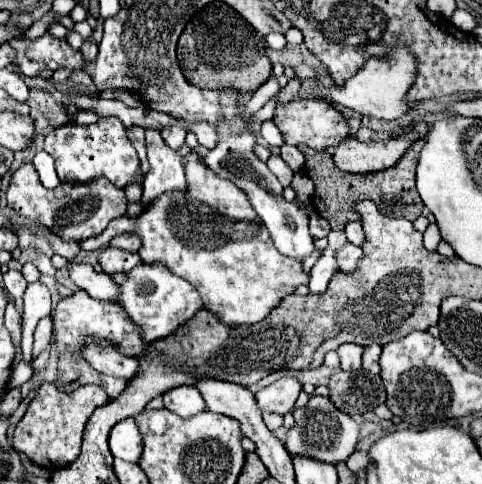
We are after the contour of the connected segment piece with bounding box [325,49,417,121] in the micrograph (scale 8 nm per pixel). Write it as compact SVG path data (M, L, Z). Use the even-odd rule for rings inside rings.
M395 49L389 59L369 59L363 65L363 69L357 75L353 75L343 87L333 85L325 95L331 101L341 103L363 115L391 121L415 107L415 103L405 103L405 95L413 83L415 73L417 73L417 67L415 67L413 53L409 49Z

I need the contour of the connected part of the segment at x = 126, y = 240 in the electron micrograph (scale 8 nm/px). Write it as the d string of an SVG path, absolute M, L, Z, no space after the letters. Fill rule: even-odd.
M125 233L125 235L119 235L115 237L109 247L115 247L115 249L123 249L123 251L129 251L129 253L137 253L139 247L141 247L141 239L133 233Z

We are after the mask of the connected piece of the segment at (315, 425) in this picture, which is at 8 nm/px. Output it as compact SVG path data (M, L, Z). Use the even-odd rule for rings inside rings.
M313 395L305 407L293 409L293 419L295 425L289 429L285 439L285 447L293 457L315 457L317 461L335 465L339 461L347 461L357 447L359 423L347 413L341 413L337 407L333 407L333 401L329 401L329 397Z

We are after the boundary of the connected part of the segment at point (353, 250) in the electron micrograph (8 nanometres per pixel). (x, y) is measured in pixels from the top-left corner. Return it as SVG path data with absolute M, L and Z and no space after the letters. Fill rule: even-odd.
M347 243L347 245L337 253L339 269L341 269L343 273L353 273L357 261L361 261L361 255L363 255L363 249L361 249L361 247L355 247L355 245Z

